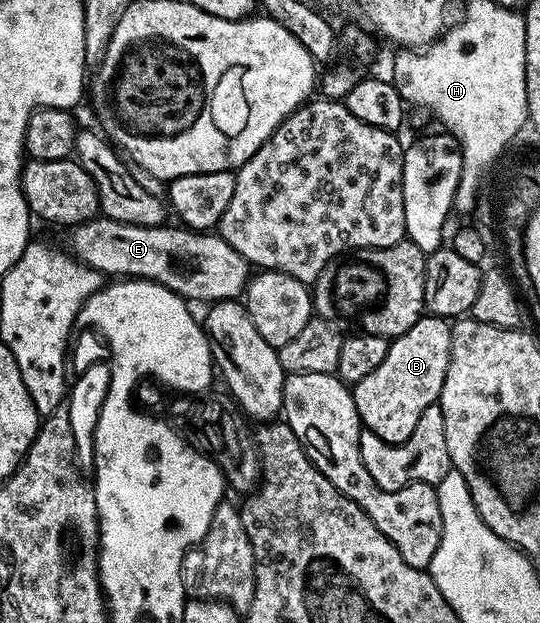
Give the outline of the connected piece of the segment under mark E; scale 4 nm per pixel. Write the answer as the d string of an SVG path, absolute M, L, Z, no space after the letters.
M98 215L93 218L92 221L84 221L81 225L72 226L68 230L69 233L69 247L68 252L72 254L74 258L80 261L88 268L93 268L95 271L108 275L113 279L140 279L143 281L154 281L159 283L163 287L167 287L171 291L175 291L179 296L185 298L190 303L196 303L196 301L205 301L204 303L212 303L214 301L232 301L240 298L244 294L245 286L248 285L251 276L251 266L248 261L243 259L243 255L239 255L239 251L235 251L233 247L228 245L223 238L213 231L198 231L188 227L176 227L172 229L172 224L166 223L163 225L132 225L131 223L123 223L122 221L116 221L110 217L104 215Z

